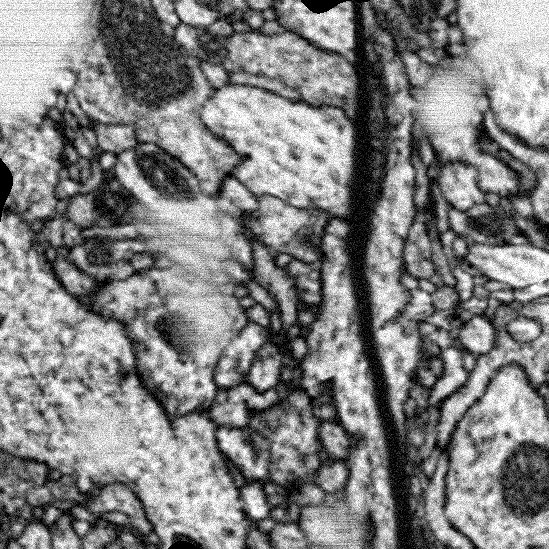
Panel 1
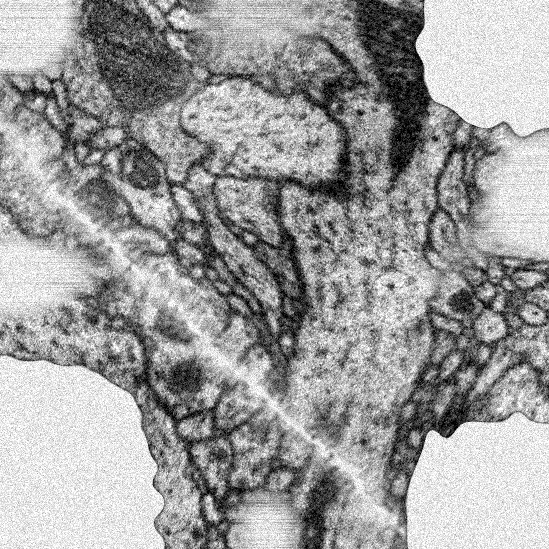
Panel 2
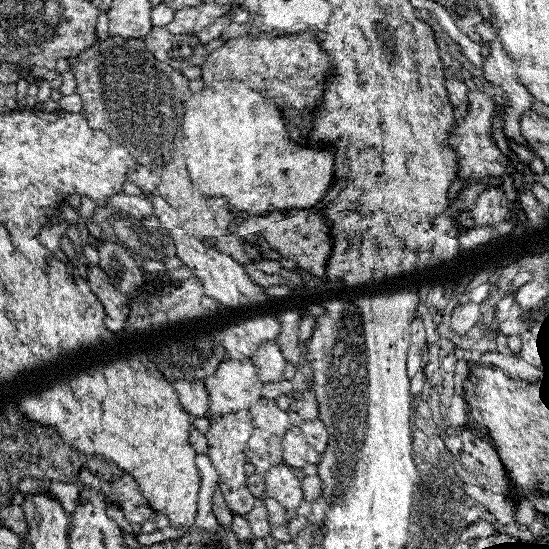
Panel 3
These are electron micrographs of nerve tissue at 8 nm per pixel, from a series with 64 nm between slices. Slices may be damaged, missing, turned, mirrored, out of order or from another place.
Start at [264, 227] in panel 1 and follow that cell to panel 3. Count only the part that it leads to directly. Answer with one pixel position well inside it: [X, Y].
[299, 235]

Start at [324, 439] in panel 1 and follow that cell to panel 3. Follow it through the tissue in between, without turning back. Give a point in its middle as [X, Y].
[316, 433]

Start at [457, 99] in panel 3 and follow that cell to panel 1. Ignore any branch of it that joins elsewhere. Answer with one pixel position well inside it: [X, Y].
[420, 75]

